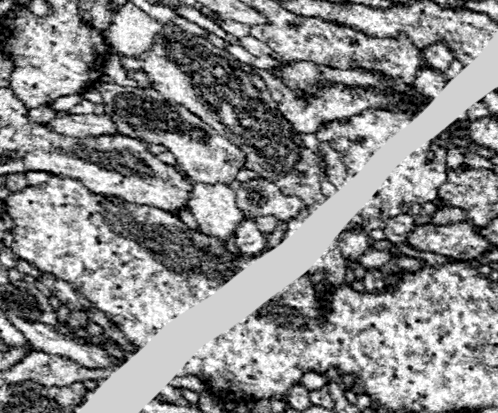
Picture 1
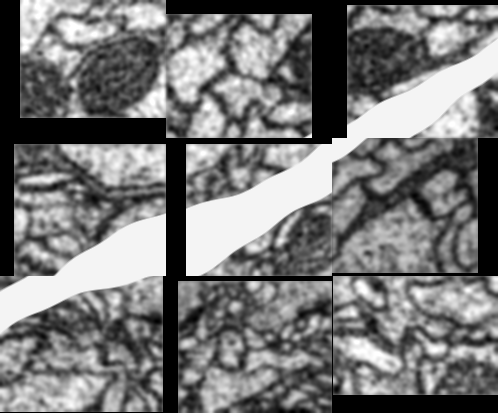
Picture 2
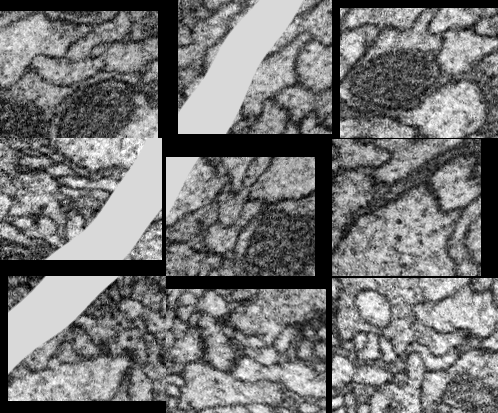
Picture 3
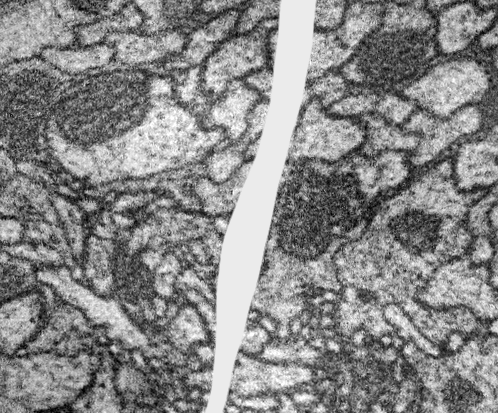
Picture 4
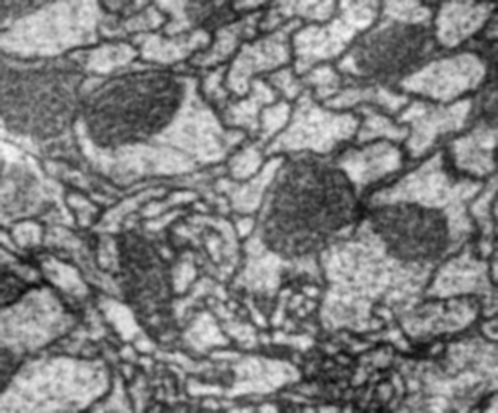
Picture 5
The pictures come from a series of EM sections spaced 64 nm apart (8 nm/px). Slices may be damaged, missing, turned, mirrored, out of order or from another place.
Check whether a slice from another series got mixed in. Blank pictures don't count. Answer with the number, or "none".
1

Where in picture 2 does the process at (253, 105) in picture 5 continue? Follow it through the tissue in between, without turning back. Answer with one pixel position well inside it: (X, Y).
(208, 123)

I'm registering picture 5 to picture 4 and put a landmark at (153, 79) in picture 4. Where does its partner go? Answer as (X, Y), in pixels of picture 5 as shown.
(174, 83)

